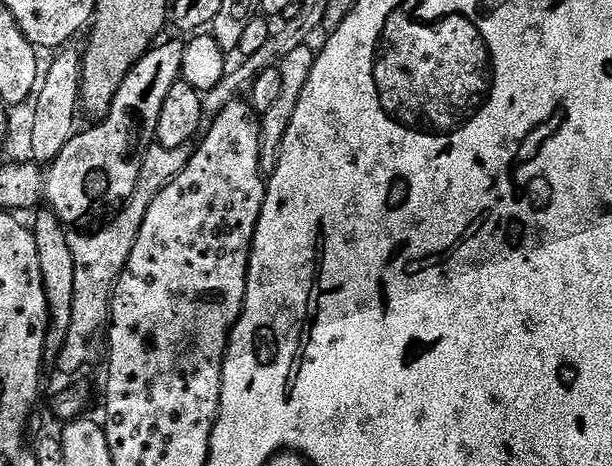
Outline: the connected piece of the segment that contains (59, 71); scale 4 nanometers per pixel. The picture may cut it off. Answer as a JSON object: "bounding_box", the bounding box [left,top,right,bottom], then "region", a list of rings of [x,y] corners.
{"bounding_box":[29,49,82,165],"region":[[[61,49],[56,52],[53,64],[44,68],[43,78],[35,92],[33,107],[33,124],[29,127],[29,151],[38,164],[48,165],[59,153],[63,153],[63,145],[71,141],[75,134],[73,122],[79,116],[81,102],[81,57],[82,52]]]}

